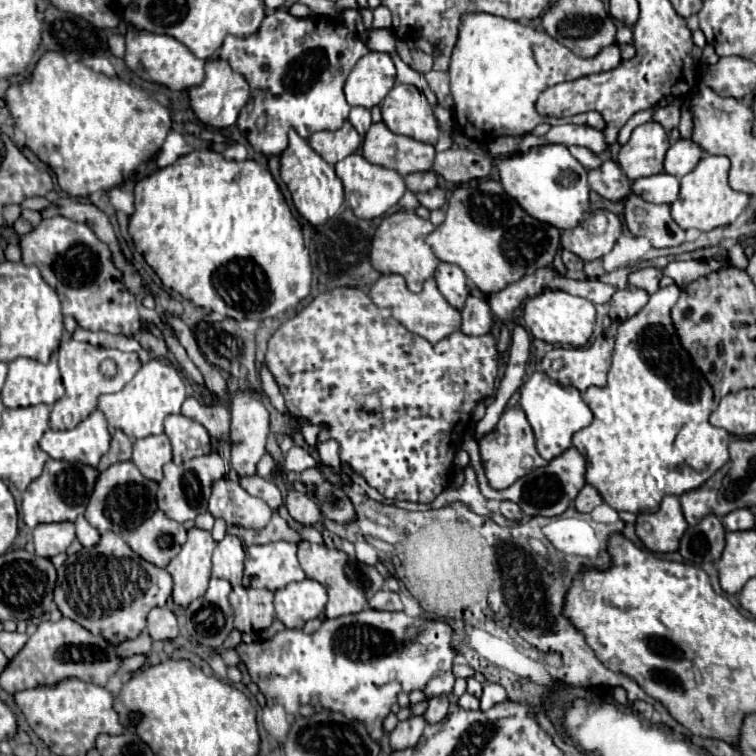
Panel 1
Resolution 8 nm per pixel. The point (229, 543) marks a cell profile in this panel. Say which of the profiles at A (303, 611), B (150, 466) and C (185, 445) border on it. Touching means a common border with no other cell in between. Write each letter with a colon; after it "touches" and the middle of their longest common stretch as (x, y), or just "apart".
A: apart
B: apart
C: apart

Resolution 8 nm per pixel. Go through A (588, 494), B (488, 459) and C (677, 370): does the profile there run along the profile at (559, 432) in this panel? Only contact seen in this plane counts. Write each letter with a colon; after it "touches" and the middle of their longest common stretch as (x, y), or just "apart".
A: apart
B: touches (533, 434)
C: touches (590, 421)

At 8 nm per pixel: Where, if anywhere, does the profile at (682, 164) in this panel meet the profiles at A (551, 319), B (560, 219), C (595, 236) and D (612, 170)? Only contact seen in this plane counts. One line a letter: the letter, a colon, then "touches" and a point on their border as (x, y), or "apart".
A: apart
B: apart
C: apart
D: apart

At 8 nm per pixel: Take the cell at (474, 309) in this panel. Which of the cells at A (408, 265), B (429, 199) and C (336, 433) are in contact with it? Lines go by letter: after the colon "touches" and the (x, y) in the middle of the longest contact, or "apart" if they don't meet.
A: apart
B: apart
C: touches (473, 335)

